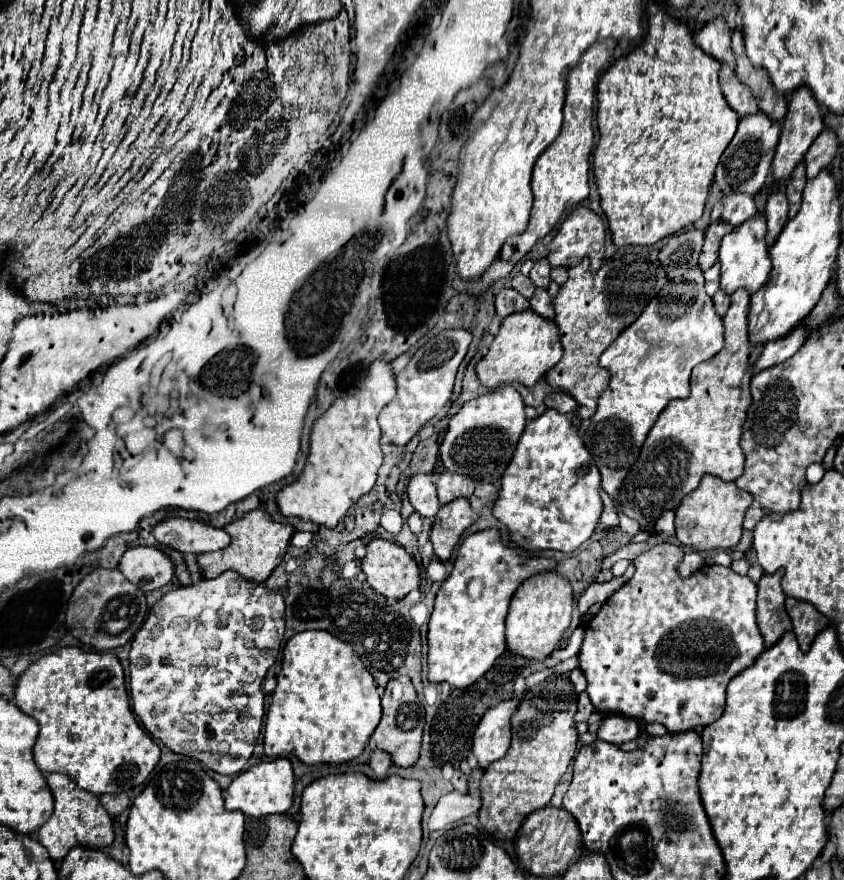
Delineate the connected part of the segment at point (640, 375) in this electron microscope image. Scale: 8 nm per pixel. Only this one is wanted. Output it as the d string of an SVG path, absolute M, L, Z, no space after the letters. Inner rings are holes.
M698 267L690 269L680 279L668 281L666 289L654 297L648 307L642 311L642 315L634 321L634 325L626 327L620 337L602 353L600 367L610 371L610 385L598 399L598 409L594 417L590 419L590 427L584 431L582 439L588 451L594 455L594 461L602 473L602 489L610 497L618 497L618 485L626 479L630 467L638 459L642 445L654 427L658 415L672 399L682 399L690 395L690 371L714 357L724 347L724 323L722 317L718 317L712 297L704 291L704 277Z

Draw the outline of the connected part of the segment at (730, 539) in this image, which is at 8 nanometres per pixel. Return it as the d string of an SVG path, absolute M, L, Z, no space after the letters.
M714 475L702 477L698 489L688 493L682 499L682 505L676 509L676 537L682 545L696 551L710 551L718 547L732 549L742 537L742 521L748 507L754 503L750 493L736 487L734 481L722 481Z

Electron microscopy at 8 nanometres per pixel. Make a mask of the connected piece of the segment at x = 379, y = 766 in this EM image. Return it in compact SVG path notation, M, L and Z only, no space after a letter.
M374 749L372 757L370 757L370 767L374 769L376 777L386 777L386 773L392 769L392 761L390 761L390 753L382 751L382 749Z

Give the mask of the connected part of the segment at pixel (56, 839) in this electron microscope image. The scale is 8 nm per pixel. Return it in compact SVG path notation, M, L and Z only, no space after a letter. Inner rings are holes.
M50 773L48 775L48 787L54 795L54 813L52 817L40 827L38 841L48 849L50 857L62 859L72 847L90 847L90 849L102 849L108 847L114 841L114 829L112 829L112 817L102 807L98 795L78 789L78 785L62 775L62 773Z

